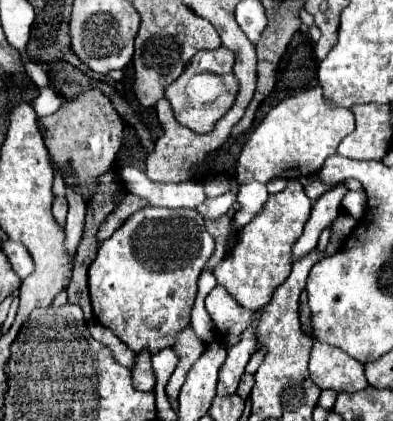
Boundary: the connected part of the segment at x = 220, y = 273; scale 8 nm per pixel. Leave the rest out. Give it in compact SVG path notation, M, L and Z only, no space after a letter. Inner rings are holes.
M294 179L288 181L284 191L270 195L262 211L240 231L236 247L214 269L214 275L218 283L224 285L226 291L230 291L230 295L234 295L234 299L242 307L250 311L264 307L270 301L276 287L286 281L292 269L290 267L292 245L302 235L310 209L312 201L306 197L302 183Z

